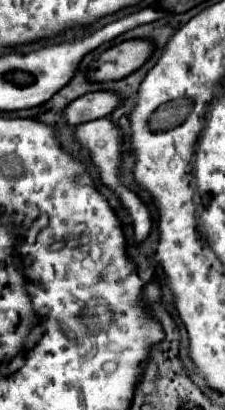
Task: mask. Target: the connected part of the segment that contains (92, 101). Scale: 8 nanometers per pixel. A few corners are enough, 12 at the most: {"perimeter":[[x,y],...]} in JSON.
{"perimeter":[[94,91],[72,101],[64,117],[80,125],[108,117],[122,95]]}

